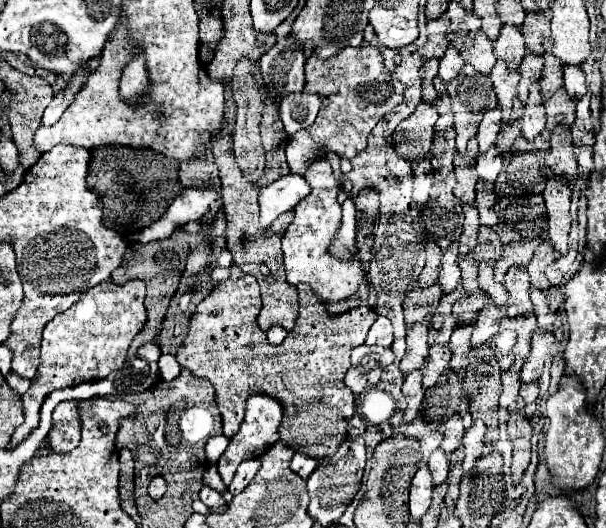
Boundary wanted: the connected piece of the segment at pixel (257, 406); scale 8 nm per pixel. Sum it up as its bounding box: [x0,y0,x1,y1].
[219,395,283,481]

